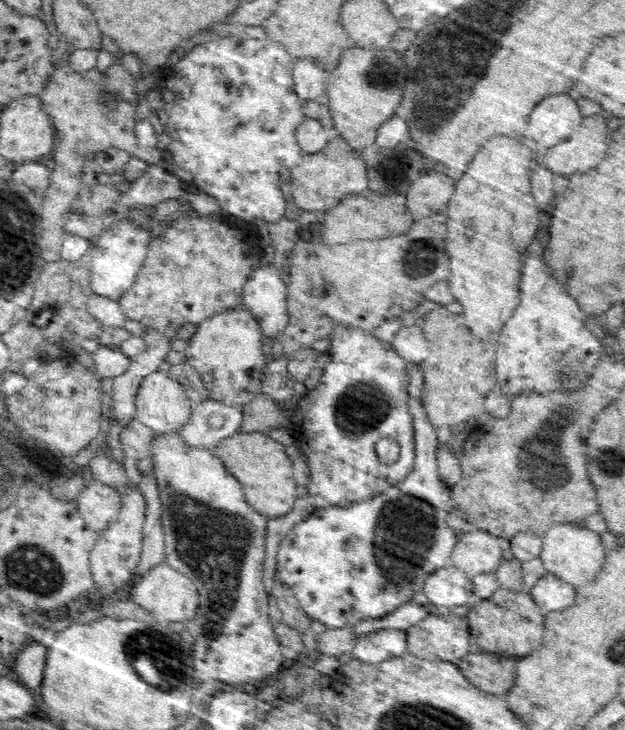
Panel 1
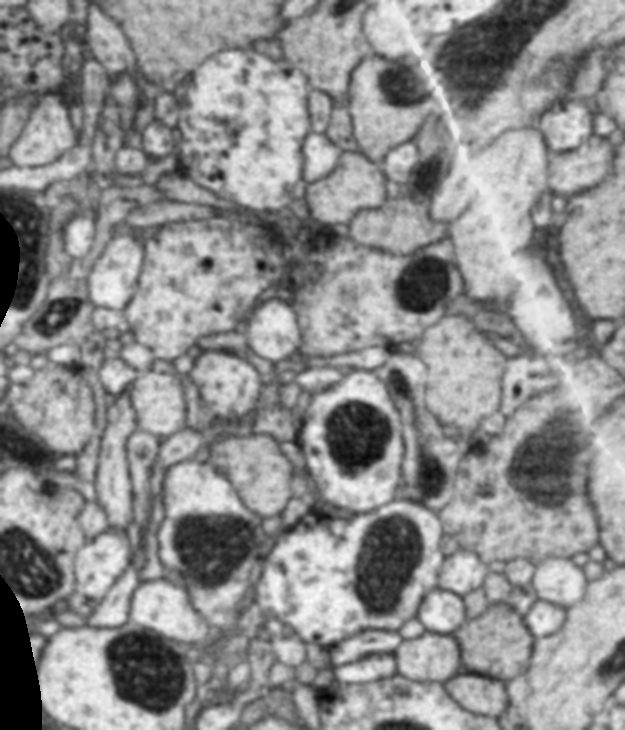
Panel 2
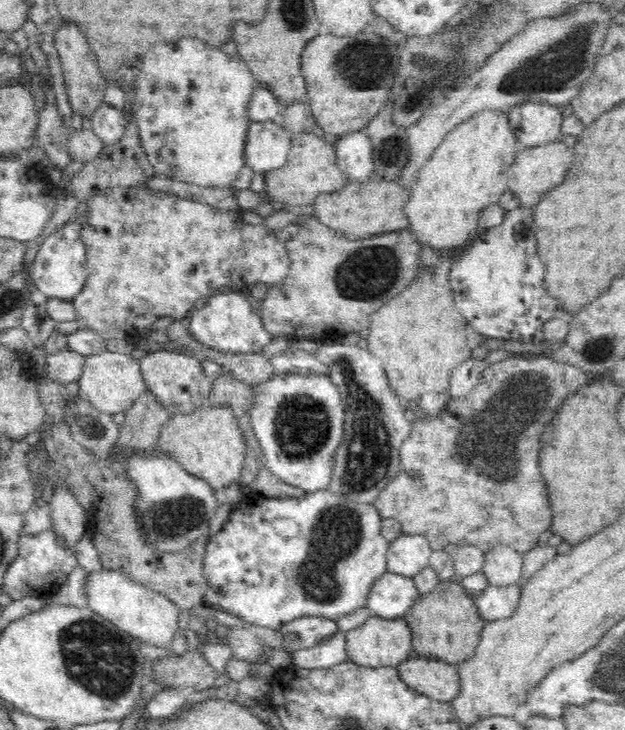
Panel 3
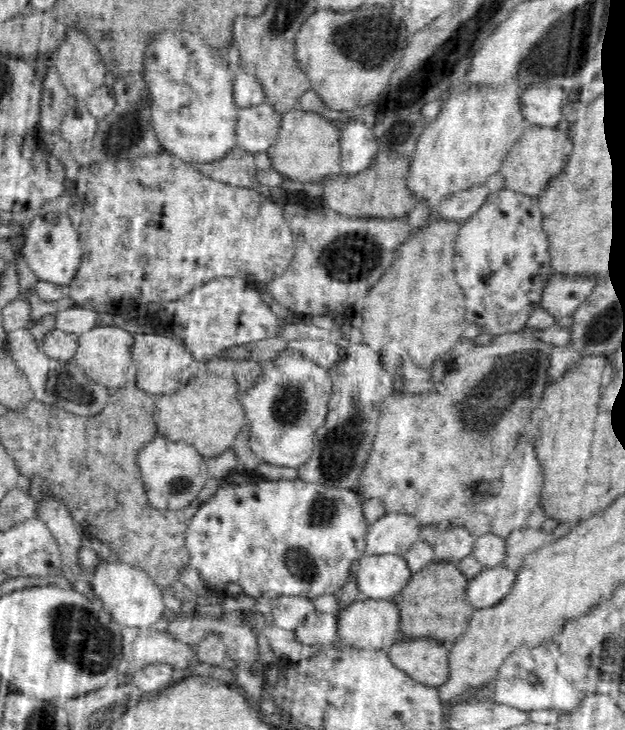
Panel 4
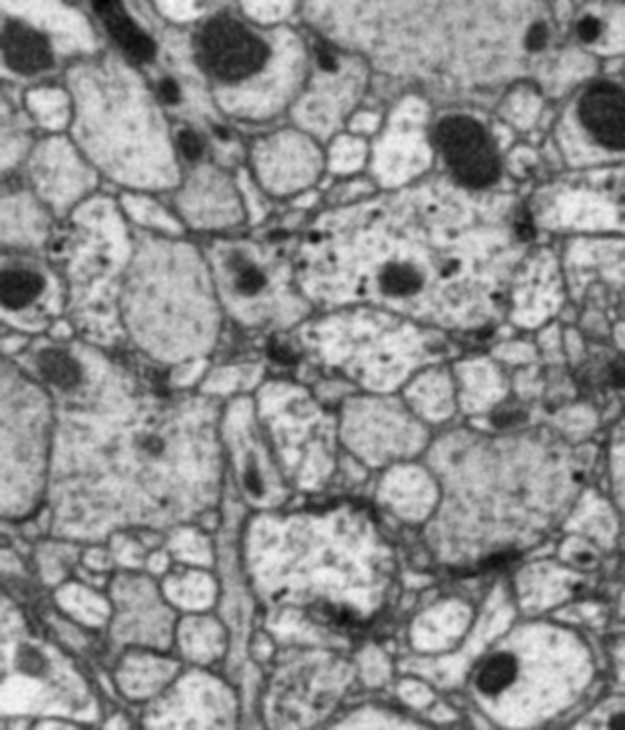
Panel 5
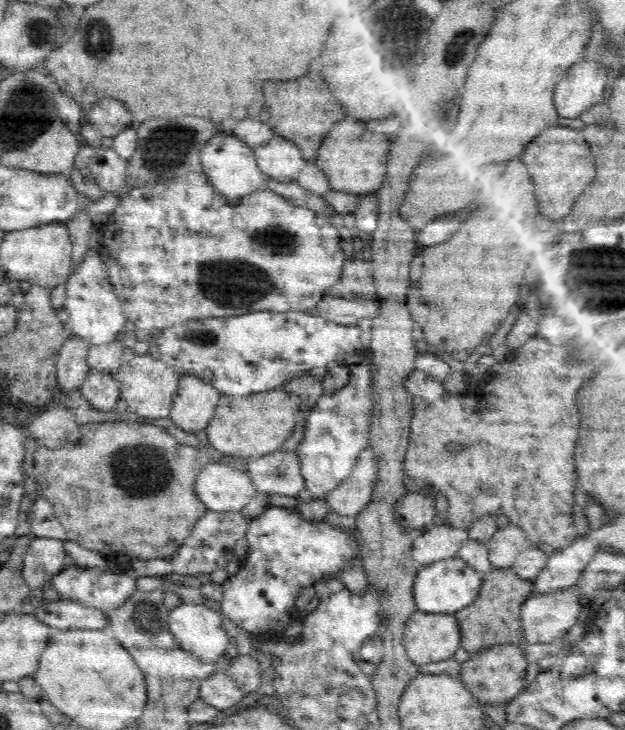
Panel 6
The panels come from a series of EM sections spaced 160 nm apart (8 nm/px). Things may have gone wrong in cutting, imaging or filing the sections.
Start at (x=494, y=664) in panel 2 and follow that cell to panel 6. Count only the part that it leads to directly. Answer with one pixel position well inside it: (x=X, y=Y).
(x=495, y=618)

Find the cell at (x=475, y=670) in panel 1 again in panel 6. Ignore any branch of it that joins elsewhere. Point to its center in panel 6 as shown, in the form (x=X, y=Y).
(x=497, y=675)

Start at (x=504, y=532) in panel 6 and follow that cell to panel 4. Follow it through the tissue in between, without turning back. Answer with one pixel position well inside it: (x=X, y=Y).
(x=454, y=544)

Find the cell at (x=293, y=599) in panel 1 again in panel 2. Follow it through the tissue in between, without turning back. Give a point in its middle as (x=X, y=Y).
(x=290, y=648)

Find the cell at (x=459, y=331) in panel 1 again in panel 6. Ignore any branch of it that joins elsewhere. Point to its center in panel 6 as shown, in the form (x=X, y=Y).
(x=474, y=278)

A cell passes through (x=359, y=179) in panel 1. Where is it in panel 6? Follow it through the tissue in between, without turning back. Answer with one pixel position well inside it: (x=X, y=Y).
(x=355, y=161)

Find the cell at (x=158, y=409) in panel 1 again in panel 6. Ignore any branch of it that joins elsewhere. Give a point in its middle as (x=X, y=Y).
(x=148, y=385)

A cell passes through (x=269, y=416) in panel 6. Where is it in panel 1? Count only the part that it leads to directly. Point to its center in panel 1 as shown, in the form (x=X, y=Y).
(x=267, y=474)

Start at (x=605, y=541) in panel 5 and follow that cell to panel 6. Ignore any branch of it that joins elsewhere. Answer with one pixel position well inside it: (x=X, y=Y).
(x=44, y=524)

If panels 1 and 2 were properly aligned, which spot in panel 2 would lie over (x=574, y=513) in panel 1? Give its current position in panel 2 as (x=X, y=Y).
(x=564, y=546)

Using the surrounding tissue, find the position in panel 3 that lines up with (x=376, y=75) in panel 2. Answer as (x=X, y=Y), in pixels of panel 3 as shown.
(x=330, y=63)

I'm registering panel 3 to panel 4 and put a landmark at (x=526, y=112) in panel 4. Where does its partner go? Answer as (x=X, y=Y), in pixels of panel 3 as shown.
(x=529, y=122)

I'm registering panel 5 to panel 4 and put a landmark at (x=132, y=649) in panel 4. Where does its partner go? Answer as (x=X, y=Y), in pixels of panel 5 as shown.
(x=445, y=679)

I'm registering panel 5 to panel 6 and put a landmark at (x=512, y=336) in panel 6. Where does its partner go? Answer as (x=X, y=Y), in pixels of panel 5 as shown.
(x=116, y=331)

